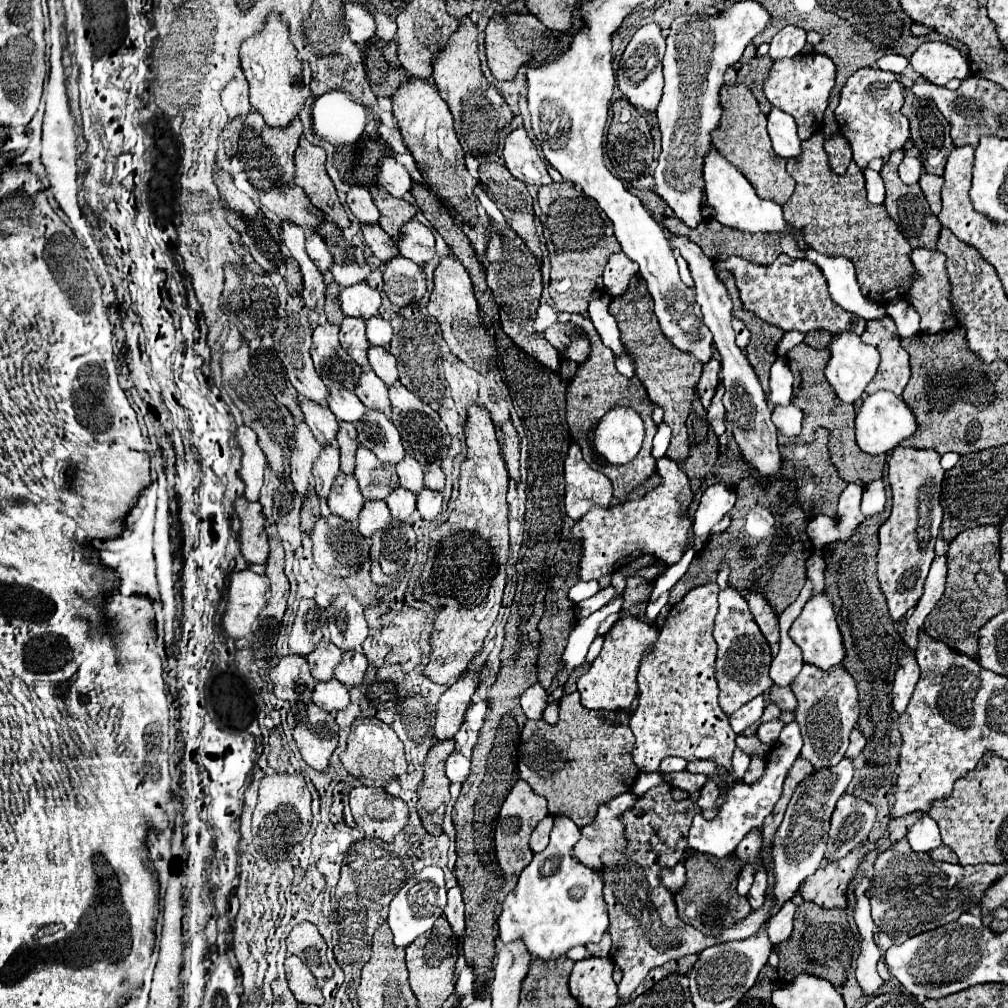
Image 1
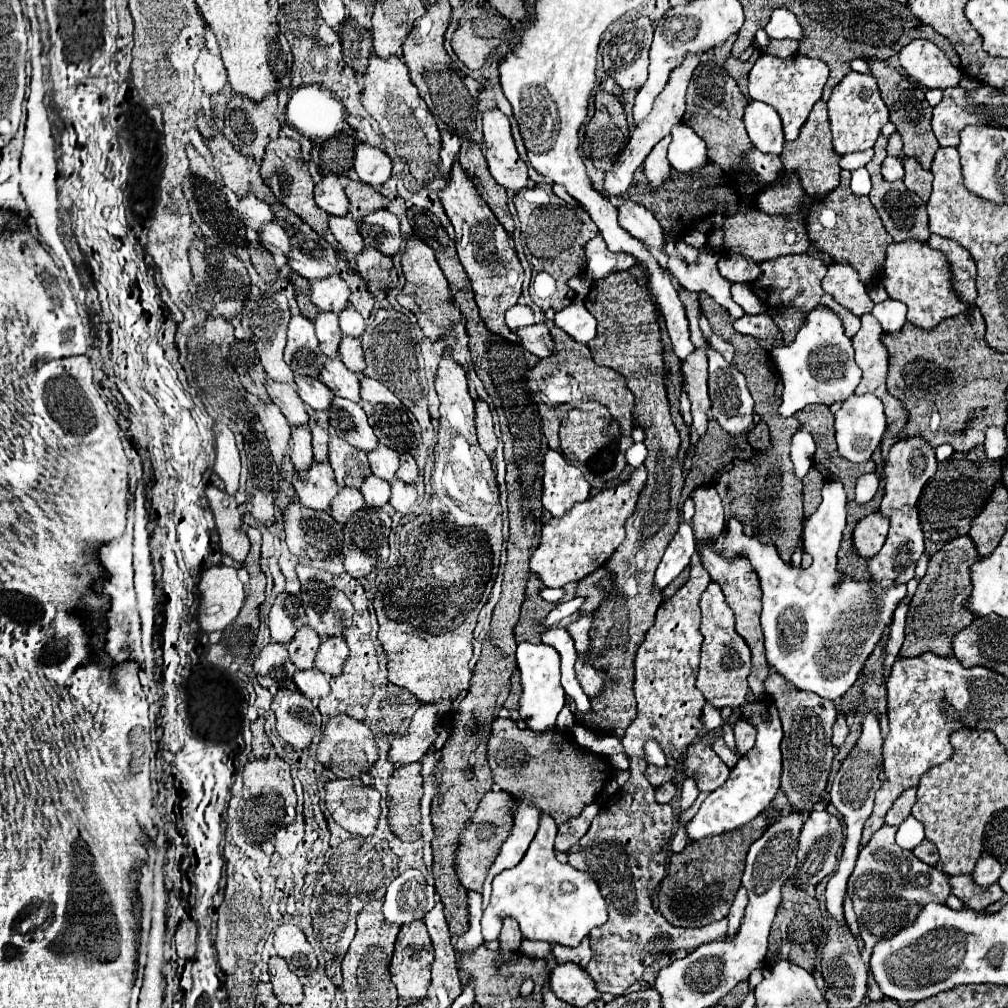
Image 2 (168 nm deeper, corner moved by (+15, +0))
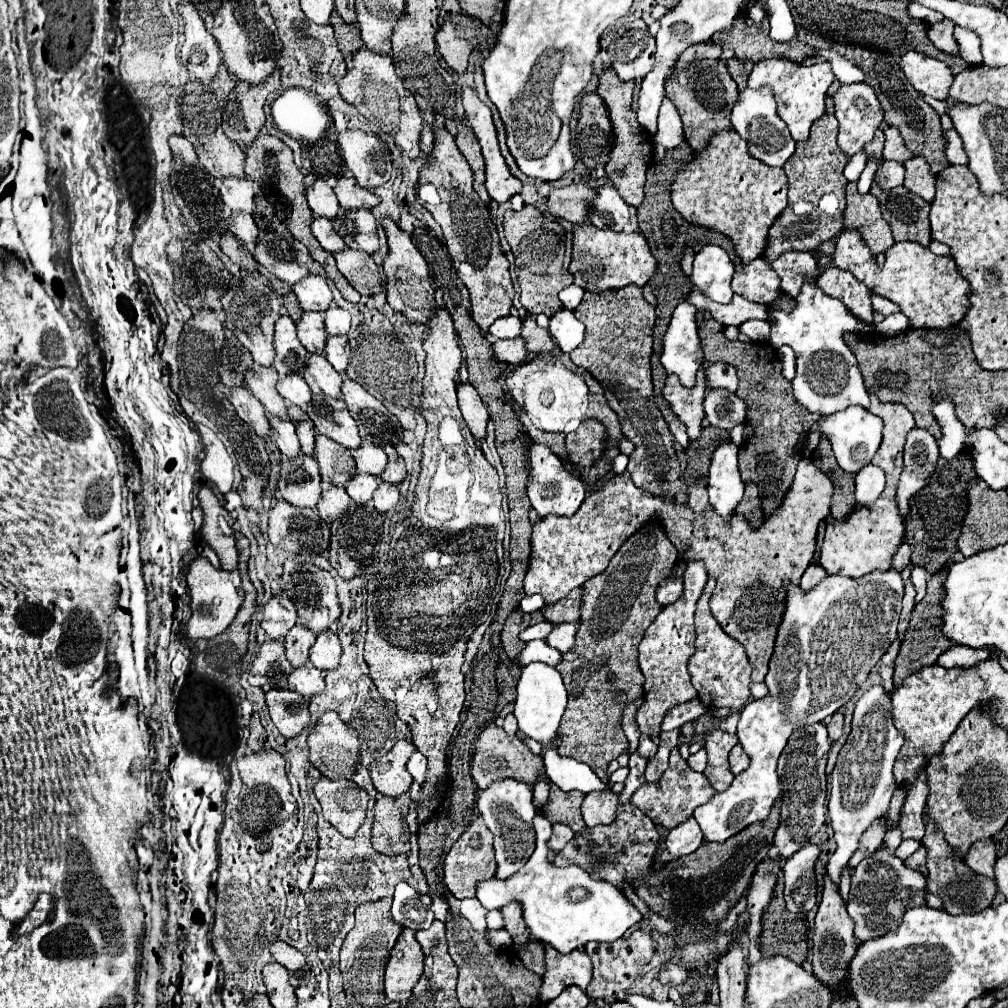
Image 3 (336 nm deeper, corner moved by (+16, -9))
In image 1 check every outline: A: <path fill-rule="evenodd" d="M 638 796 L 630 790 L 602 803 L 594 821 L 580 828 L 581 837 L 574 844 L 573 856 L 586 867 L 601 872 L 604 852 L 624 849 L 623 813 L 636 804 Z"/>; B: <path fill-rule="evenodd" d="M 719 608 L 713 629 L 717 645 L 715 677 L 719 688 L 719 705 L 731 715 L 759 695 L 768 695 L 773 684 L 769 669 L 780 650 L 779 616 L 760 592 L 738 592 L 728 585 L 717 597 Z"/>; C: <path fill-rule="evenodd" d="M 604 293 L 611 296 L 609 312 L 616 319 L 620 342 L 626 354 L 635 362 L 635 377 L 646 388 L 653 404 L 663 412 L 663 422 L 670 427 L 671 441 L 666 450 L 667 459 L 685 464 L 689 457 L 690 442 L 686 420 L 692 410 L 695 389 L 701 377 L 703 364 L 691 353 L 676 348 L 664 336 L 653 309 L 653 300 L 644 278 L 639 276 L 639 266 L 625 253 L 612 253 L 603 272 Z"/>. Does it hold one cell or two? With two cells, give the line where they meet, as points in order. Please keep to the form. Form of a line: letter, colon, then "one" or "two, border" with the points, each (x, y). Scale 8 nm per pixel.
A: one
B: two, border (741, 592), (751, 616), (773, 657)
C: two, border (638, 274), (629, 281), (623, 292), (612, 298)

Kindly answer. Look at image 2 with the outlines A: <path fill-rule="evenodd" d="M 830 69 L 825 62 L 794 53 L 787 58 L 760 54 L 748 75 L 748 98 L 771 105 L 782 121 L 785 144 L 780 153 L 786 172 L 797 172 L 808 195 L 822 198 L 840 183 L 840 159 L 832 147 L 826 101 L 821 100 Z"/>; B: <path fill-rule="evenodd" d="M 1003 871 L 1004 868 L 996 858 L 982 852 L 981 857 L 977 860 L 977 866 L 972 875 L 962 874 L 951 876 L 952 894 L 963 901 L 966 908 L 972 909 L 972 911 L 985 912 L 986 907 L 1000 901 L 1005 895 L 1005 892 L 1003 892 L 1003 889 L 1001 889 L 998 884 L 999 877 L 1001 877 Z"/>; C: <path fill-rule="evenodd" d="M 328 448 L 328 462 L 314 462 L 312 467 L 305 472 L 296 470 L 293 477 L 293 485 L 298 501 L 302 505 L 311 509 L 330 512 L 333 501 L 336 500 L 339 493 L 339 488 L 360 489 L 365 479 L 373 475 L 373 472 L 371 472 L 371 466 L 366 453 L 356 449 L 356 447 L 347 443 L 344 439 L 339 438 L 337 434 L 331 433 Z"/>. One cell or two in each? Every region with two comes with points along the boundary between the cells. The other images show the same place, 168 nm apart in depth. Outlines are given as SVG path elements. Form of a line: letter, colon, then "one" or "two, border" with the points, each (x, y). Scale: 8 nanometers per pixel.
A: two, border (820, 100), (817, 100), (812, 105), (796, 137), (785, 142)
B: two, border (972, 875), (972, 880), (982, 888), (994, 882), (997, 883)
C: two, border (328, 461), (332, 468), (334, 479), (340, 487)

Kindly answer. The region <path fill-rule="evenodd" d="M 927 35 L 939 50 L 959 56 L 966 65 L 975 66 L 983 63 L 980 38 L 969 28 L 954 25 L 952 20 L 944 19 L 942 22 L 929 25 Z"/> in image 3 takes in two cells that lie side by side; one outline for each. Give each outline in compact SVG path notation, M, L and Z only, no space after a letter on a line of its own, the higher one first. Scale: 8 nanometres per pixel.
M944 19L942 22L929 25L927 30L928 39L930 39L939 50L951 54L952 56L959 56L957 50L957 42L953 37L952 20Z
M954 25L953 37L957 42L959 58L962 58L966 65L975 66L983 63L981 41L975 32L969 30L969 28L963 28L963 26Z

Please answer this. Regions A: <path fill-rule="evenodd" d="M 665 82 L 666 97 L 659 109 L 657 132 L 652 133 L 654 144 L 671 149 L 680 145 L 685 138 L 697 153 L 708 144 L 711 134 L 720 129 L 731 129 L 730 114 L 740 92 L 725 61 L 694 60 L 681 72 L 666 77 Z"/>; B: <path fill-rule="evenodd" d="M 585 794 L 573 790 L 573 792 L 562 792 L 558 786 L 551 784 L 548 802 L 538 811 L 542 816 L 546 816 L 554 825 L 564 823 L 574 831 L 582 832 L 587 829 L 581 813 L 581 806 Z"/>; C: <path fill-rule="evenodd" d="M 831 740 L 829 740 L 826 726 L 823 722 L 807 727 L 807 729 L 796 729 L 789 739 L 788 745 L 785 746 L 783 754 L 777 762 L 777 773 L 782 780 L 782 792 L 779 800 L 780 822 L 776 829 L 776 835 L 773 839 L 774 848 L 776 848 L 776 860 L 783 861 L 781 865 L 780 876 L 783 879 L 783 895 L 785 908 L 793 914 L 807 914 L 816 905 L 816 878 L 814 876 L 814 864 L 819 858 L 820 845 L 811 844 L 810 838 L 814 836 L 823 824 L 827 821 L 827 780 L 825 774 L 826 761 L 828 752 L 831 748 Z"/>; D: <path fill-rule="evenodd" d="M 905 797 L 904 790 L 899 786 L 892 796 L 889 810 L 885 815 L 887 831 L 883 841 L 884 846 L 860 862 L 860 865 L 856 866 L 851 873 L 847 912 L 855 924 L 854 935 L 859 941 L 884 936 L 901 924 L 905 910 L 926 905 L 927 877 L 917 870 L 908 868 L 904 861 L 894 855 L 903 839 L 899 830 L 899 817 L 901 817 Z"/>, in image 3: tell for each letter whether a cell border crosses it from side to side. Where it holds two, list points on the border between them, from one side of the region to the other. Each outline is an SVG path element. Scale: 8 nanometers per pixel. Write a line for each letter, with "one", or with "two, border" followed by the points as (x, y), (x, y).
A: two, border (666, 97), (674, 103), (677, 109), (684, 137)
B: one
C: two, border (809, 843), (800, 847), (783, 861)
D: one

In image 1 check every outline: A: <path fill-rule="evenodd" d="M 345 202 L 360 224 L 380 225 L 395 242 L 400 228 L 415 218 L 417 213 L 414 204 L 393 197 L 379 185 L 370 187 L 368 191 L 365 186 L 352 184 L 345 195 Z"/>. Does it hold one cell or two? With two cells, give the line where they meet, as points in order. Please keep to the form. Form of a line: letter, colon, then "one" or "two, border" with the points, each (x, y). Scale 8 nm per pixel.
A: two, border (369, 191), (371, 199), (379, 212), (377, 224)

